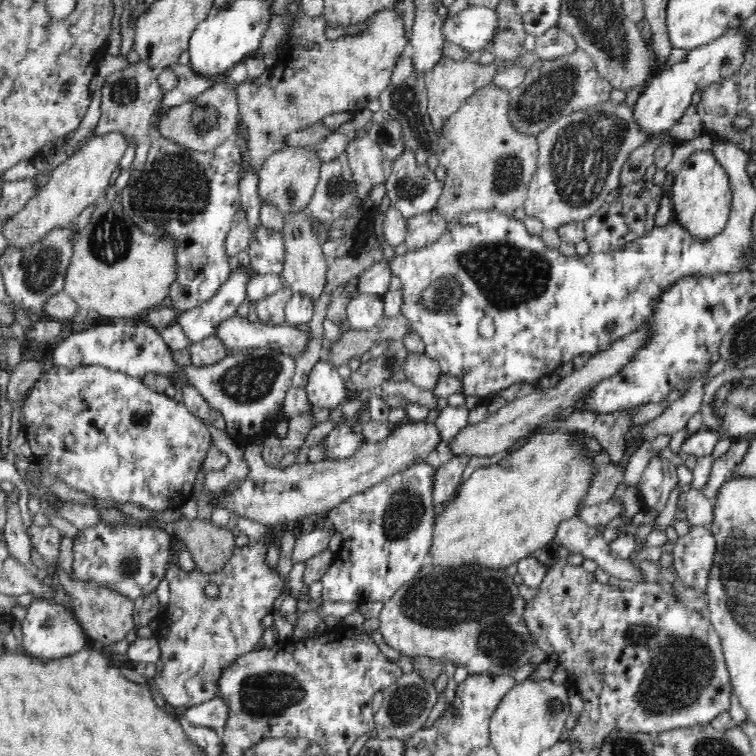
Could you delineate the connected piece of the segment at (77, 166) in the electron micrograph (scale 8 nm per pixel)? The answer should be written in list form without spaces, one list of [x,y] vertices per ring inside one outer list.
[[[111,130],[92,136],[70,159],[58,166],[41,194],[29,200],[19,218],[4,227],[5,238],[10,243],[25,245],[39,239],[54,226],[66,226],[66,222],[76,220],[84,208],[105,196],[110,178],[118,170],[128,147],[124,131]]]

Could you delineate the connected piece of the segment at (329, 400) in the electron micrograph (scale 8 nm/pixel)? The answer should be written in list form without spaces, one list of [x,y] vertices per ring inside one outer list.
[[[324,357],[314,364],[305,387],[309,401],[322,407],[336,408],[345,398],[349,398],[345,380],[340,377],[337,367]]]

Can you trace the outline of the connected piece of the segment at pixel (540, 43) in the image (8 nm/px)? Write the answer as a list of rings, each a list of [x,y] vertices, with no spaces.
[[[552,26],[542,36],[536,37],[534,50],[540,58],[548,60],[568,57],[570,54],[574,54],[578,48],[574,37]]]

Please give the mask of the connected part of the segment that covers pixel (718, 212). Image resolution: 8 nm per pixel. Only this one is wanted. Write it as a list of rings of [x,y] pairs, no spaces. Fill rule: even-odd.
[[[696,152],[677,172],[669,193],[673,208],[673,222],[682,227],[698,242],[706,242],[722,234],[730,221],[733,193],[724,168],[714,159],[712,152]]]

